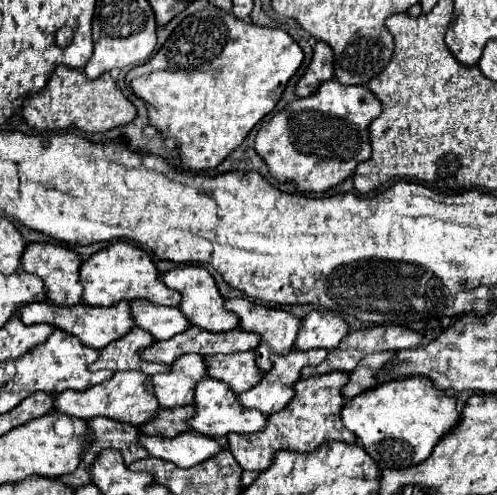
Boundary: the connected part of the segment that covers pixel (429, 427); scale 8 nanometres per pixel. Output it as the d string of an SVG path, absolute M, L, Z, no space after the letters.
M422 377L386 381L350 399L342 409L344 427L358 437L380 469L404 469L422 463L438 439L456 427L458 417L456 399L430 389L430 381L422 381Z

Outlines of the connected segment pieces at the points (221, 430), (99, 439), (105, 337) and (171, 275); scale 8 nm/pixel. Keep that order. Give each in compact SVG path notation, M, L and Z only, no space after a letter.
M204 377L194 387L194 409L196 409L196 413L188 421L188 425L194 431L198 431L202 435L208 435L208 437L222 437L222 435L228 435L228 433L248 435L248 433L256 433L256 431L264 429L264 425L266 425L266 415L264 413L242 407L236 401L236 395L228 389L226 383L210 379L210 377Z
M94 417L88 421L94 431L94 443L82 457L82 465L90 465L102 449L116 449L124 457L124 465L136 459L144 459L150 453L138 441L138 429L134 425L122 425L122 421L110 421L108 417Z
M126 300L118 301L118 305L110 305L106 309L92 307L92 305L86 305L86 303L78 303L78 305L72 305L72 307L54 305L50 301L30 303L30 305L24 305L20 309L20 319L22 319L24 325L34 325L34 323L54 325L56 329L62 329L70 335L76 335L84 345L94 347L94 349L106 347L108 343L120 339L122 335L126 335L134 327L134 321L132 321L132 315L130 315L130 303Z
M178 265L178 267L162 273L160 279L170 289L176 289L182 295L182 301L180 301L178 307L184 313L184 317L190 321L190 325L196 325L200 329L214 331L214 333L216 331L230 331L230 329L238 327L238 317L224 309L224 299L220 297L218 287L216 287L212 275L204 267L198 267L198 265Z

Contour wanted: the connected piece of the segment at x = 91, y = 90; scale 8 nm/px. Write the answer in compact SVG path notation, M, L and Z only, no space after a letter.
M60 65L50 75L46 87L24 101L22 117L30 127L38 131L62 131L76 127L84 133L104 133L130 123L136 117L136 109L116 87L110 73L104 73L98 79L90 81L80 69Z

